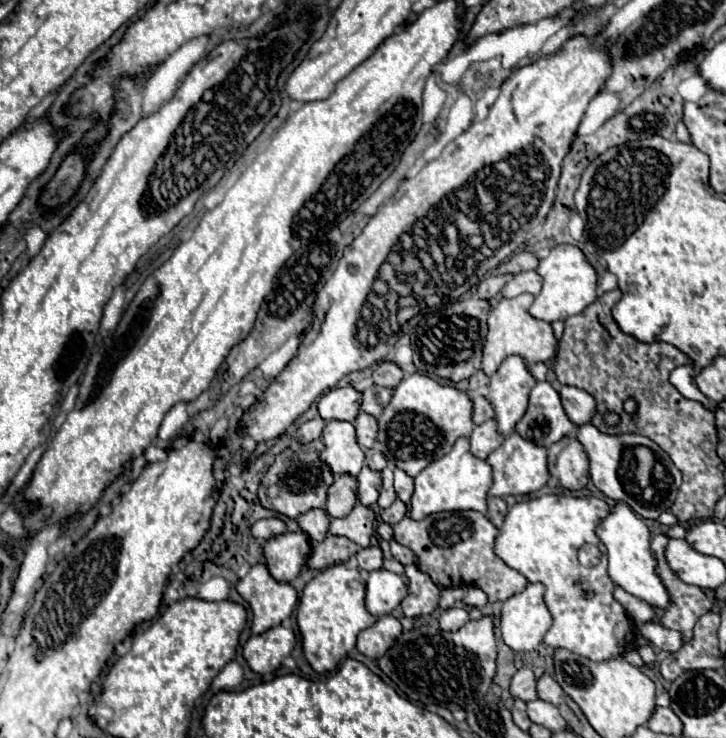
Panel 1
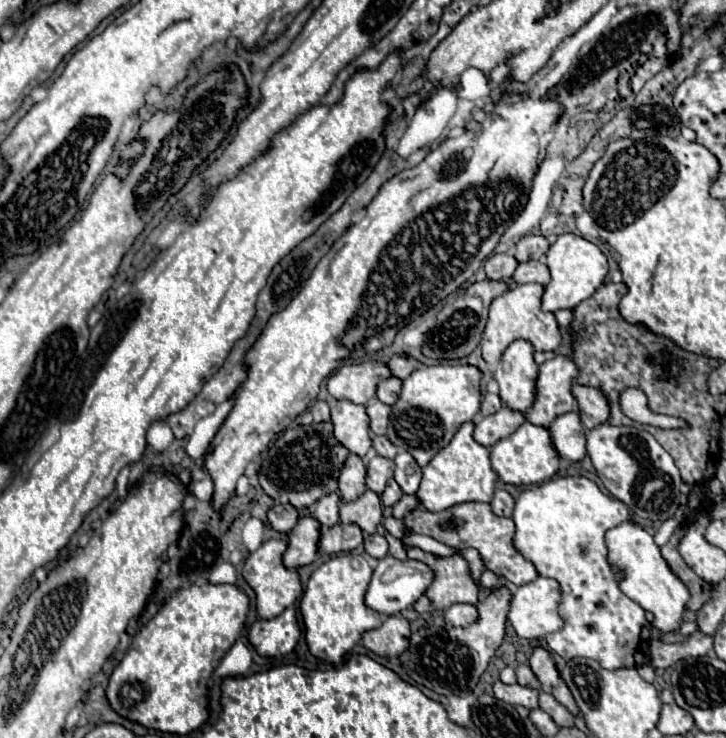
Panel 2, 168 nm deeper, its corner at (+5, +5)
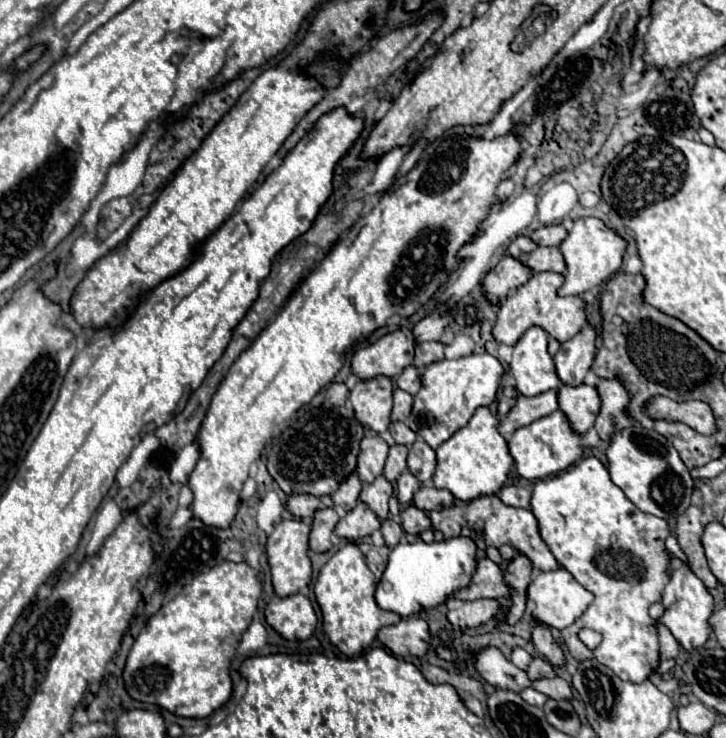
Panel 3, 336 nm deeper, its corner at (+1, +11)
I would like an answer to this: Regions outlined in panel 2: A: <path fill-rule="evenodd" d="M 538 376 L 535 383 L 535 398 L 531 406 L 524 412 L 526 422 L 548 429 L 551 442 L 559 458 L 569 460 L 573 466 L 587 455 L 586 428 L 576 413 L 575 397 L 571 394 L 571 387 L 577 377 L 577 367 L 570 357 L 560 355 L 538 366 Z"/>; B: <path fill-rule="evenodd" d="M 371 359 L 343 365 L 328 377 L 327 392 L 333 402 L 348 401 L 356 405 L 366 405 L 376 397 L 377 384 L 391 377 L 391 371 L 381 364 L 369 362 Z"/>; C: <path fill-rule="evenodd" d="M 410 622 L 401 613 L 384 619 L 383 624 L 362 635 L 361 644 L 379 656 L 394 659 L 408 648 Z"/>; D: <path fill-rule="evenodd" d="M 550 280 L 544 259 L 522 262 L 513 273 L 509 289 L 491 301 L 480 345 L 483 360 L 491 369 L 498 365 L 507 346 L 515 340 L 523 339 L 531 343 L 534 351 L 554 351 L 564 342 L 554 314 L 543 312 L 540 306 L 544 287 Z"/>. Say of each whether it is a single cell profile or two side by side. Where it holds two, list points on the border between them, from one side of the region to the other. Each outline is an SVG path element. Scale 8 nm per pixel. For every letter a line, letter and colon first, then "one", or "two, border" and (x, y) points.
A: two, border (575, 411), (562, 413), (548, 426), (548, 429)
B: one
C: one
D: two, border (511, 284), (536, 282), (543, 287)

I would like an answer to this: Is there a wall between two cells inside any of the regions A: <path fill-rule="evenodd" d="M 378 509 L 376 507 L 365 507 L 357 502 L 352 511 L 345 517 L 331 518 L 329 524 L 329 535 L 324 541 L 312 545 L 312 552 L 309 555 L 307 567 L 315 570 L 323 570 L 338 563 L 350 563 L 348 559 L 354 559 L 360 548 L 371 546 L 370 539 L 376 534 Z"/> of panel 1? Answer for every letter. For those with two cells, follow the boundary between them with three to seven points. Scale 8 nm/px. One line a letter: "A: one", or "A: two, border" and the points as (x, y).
A: two, border (329, 534), (347, 537), (361, 547)

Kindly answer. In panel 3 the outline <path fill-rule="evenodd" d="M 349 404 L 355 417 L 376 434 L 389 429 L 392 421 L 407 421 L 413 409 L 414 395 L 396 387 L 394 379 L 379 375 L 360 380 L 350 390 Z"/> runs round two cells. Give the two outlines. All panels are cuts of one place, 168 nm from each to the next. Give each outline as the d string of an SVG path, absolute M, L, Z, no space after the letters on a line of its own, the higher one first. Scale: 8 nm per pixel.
M379 375L360 380L350 390L349 404L353 407L355 417L365 428L376 434L389 429L392 423L394 379Z
M394 387L392 421L407 421L413 409L414 395L401 388Z

